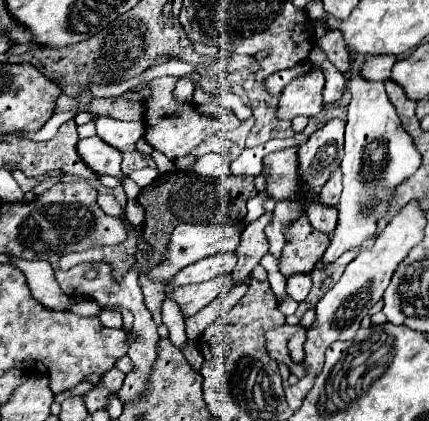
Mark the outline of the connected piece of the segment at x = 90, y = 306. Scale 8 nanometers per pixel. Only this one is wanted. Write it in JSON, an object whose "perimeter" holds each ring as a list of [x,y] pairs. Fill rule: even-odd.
{"perimeter":[[[82,301],[82,303],[70,305],[70,311],[78,313],[78,315],[98,315],[100,313],[100,305],[96,301]]]}

